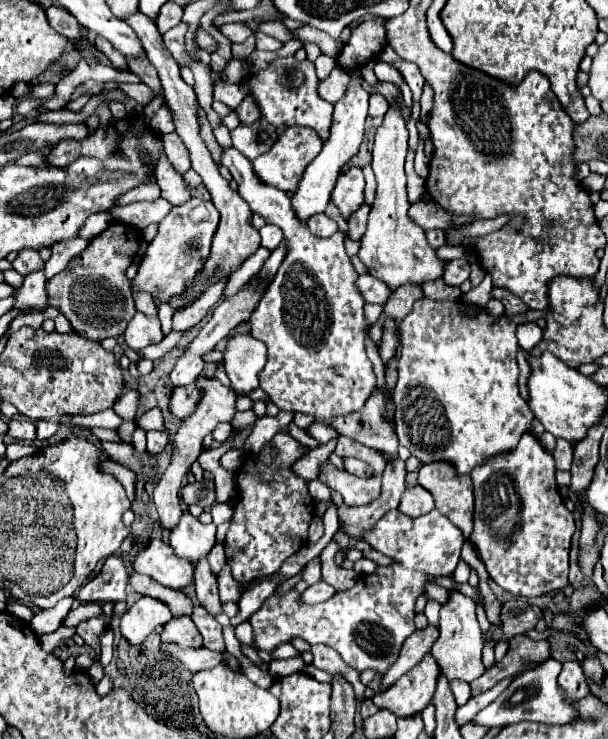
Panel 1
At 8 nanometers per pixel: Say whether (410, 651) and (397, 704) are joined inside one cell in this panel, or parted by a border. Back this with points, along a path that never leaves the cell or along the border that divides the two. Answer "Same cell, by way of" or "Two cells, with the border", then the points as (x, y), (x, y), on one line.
Two cells, with the border (384, 692), (393, 683), (402, 678), (403, 675), (411, 671), (417, 663), (420, 663), (423, 657), (430, 654)

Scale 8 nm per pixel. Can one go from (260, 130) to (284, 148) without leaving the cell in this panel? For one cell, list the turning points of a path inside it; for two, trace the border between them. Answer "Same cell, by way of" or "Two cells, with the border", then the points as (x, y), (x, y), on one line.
Two cells, with the border (251, 162), (257, 159), (257, 157), (263, 155), (263, 153), (269, 151), (269, 149), (276, 143), (278, 135)

